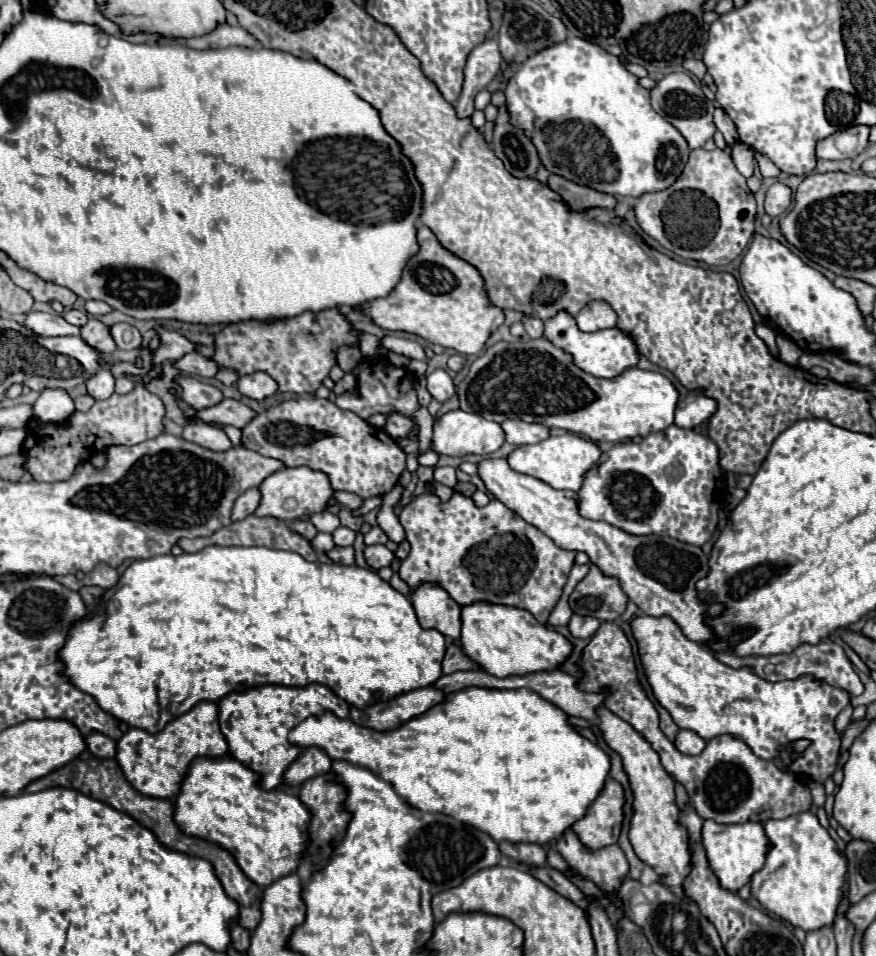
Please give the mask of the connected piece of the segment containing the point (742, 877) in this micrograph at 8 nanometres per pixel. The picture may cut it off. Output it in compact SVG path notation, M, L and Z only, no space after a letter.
M713 820L703 822L701 842L705 846L707 864L711 872L719 878L719 884L725 890L739 890L745 886L753 872L761 870L765 864L765 854L769 850L769 840L763 832L763 826L757 822L743 822L743 824L717 824Z

